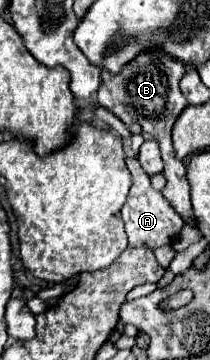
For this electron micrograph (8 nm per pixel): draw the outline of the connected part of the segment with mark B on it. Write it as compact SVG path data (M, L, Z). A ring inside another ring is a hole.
M145 50L141 54L137 54L137 60L131 60L129 64L125 64L121 74L111 74L111 72L101 72L101 86L97 90L97 102L109 112L113 112L121 122L125 122L127 126L131 124L141 124L143 132L153 134L153 138L159 142L161 148L161 156L165 162L165 178L167 178L167 186L163 188L163 196L171 202L171 206L177 210L177 214L183 220L191 220L193 216L193 208L191 208L191 200L189 200L189 182L185 178L185 166L183 162L179 162L175 158L175 150L171 144L171 128L179 116L179 112L183 112L183 108L187 106L185 96L179 90L179 82L185 76L185 66L179 64L179 60L173 60L173 56L169 56L163 50Z

